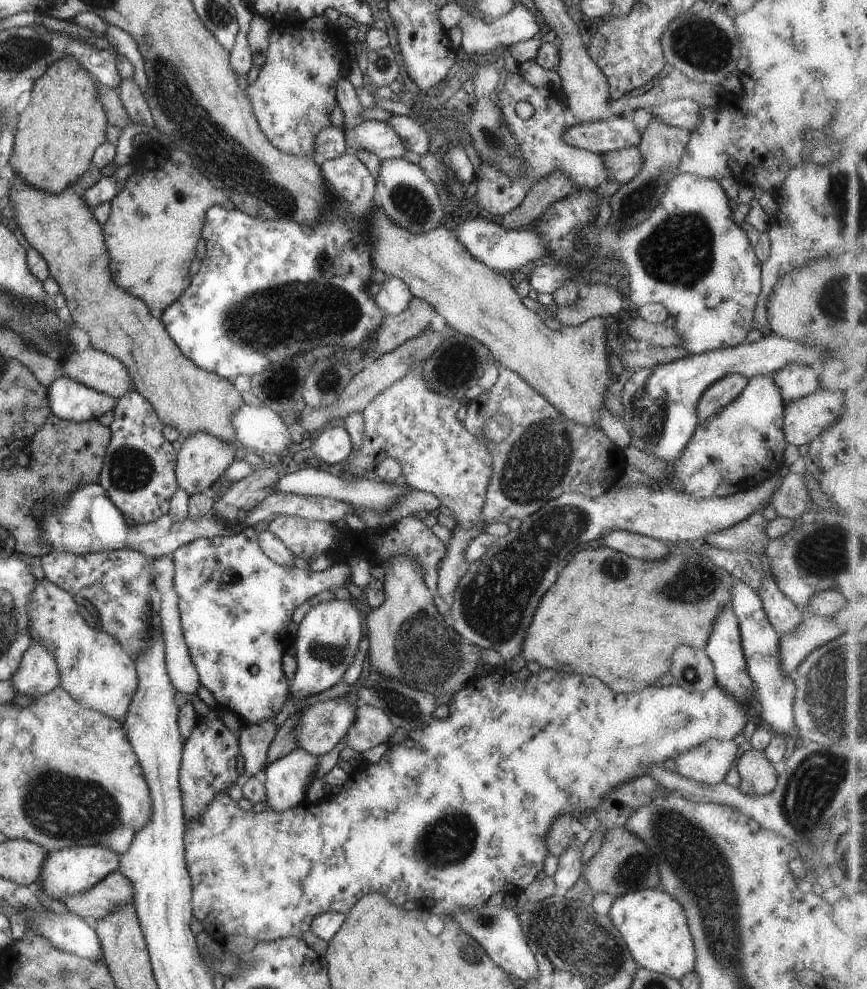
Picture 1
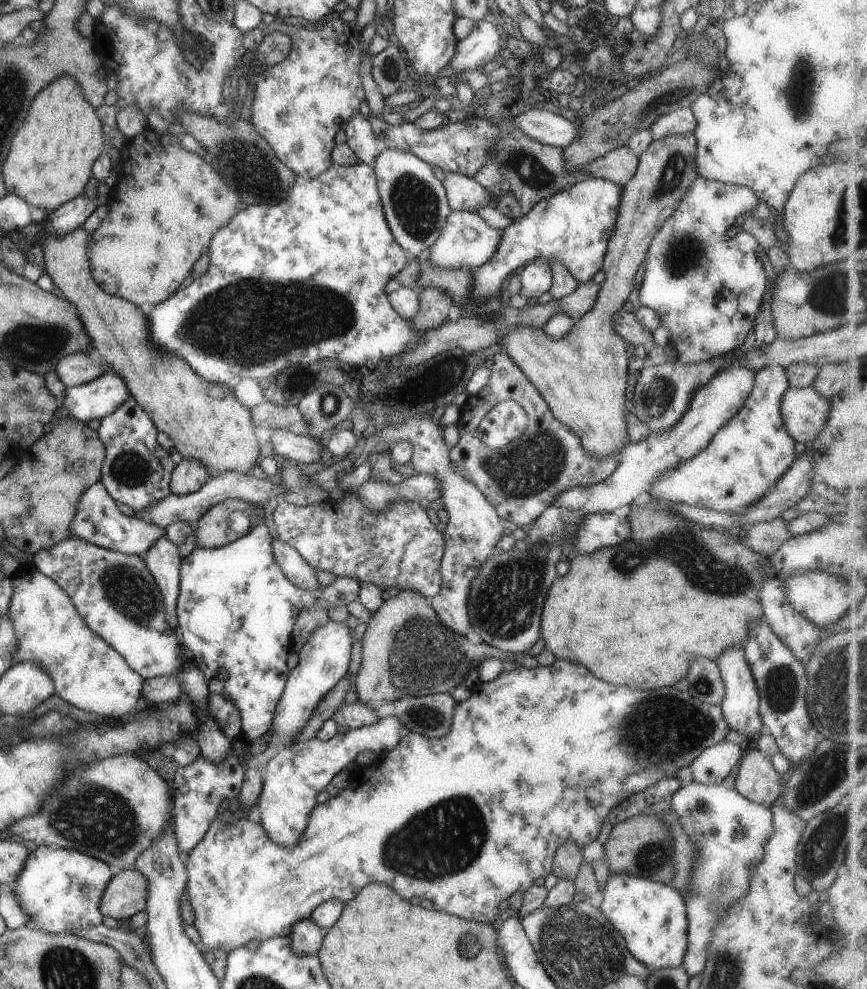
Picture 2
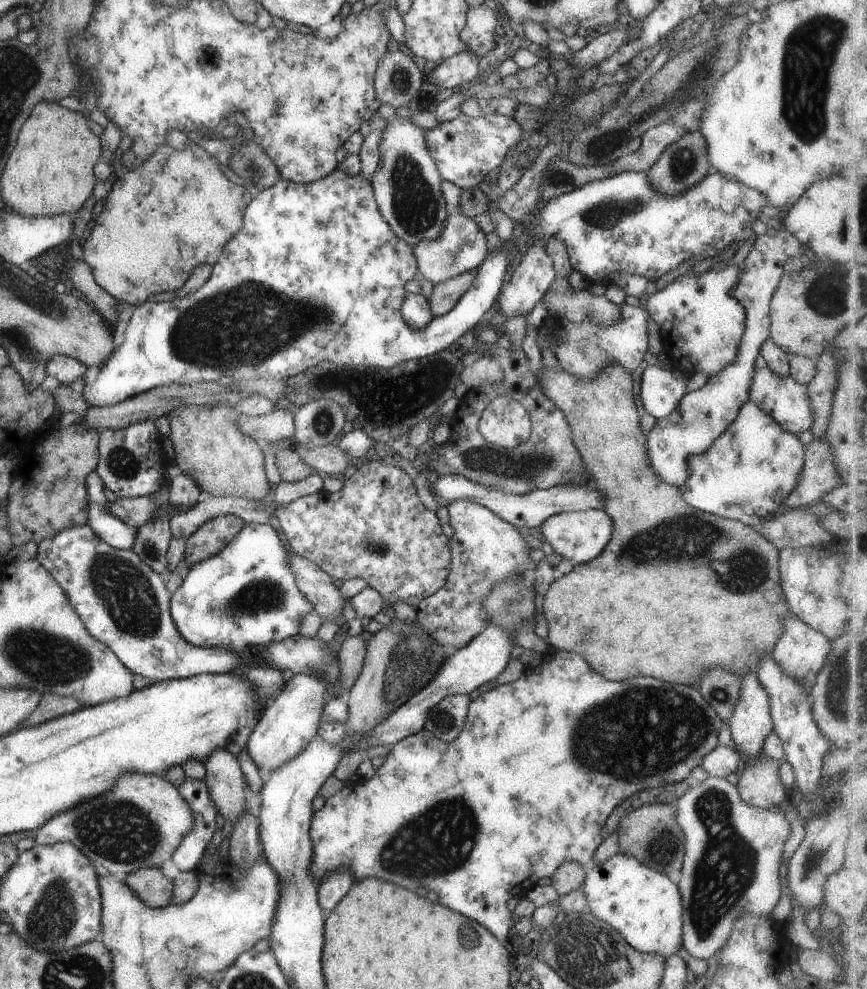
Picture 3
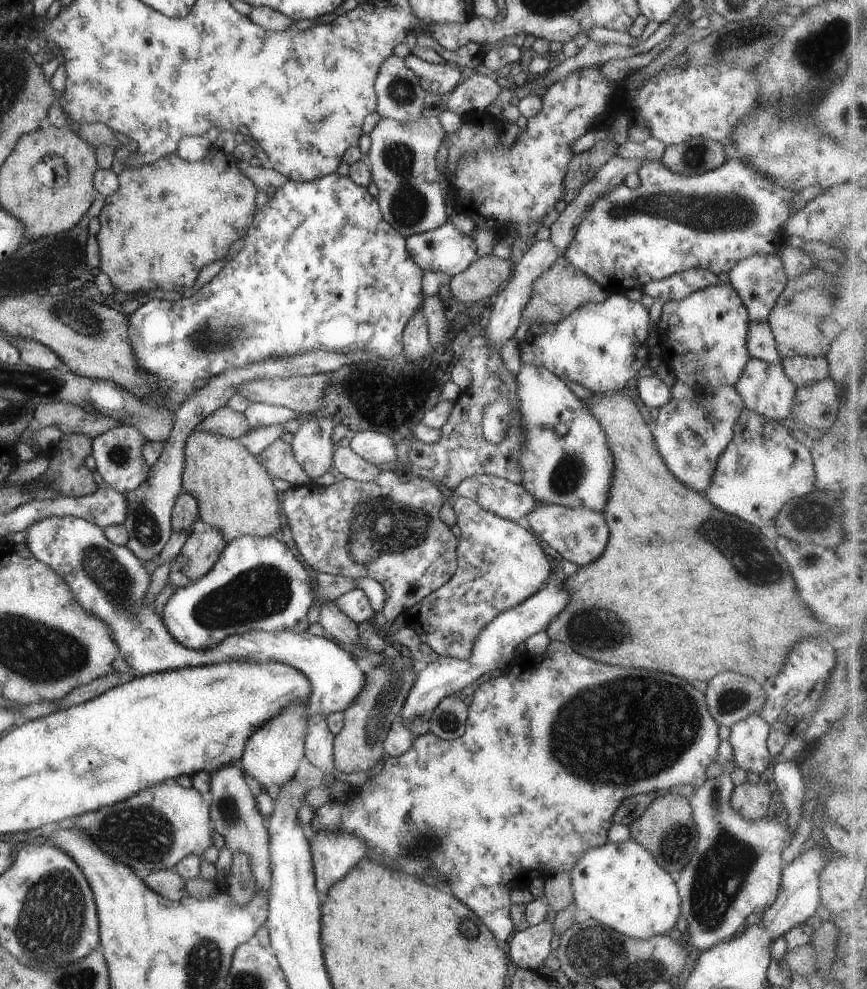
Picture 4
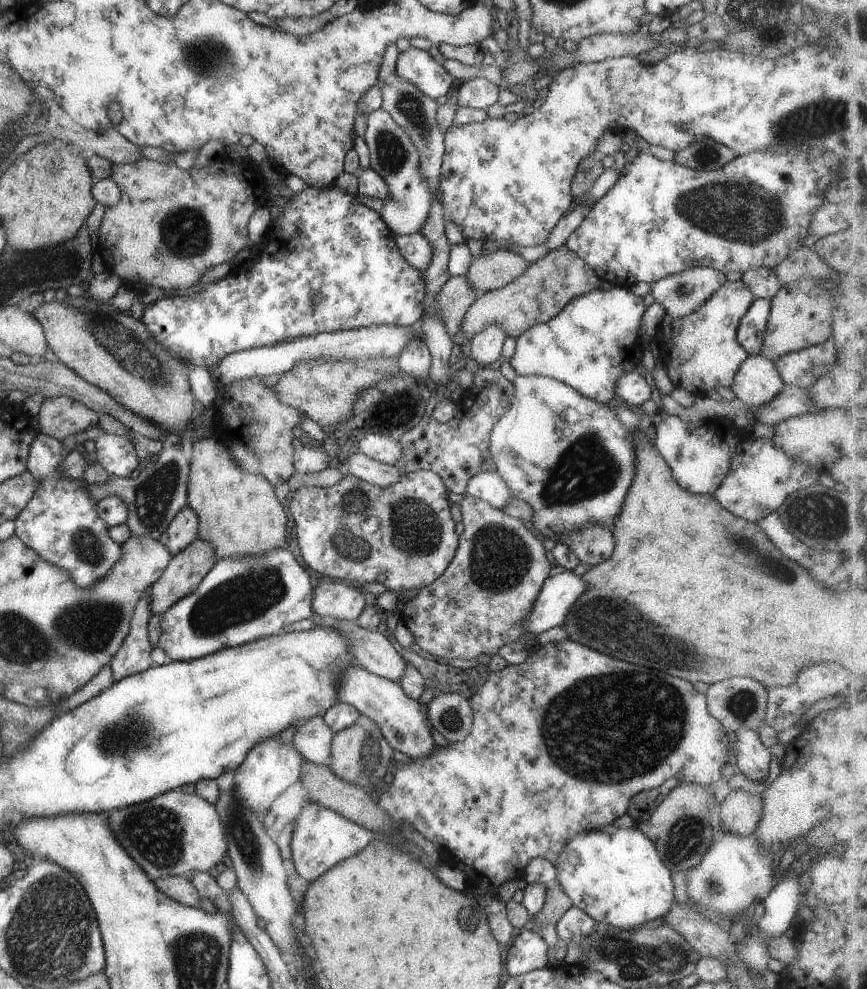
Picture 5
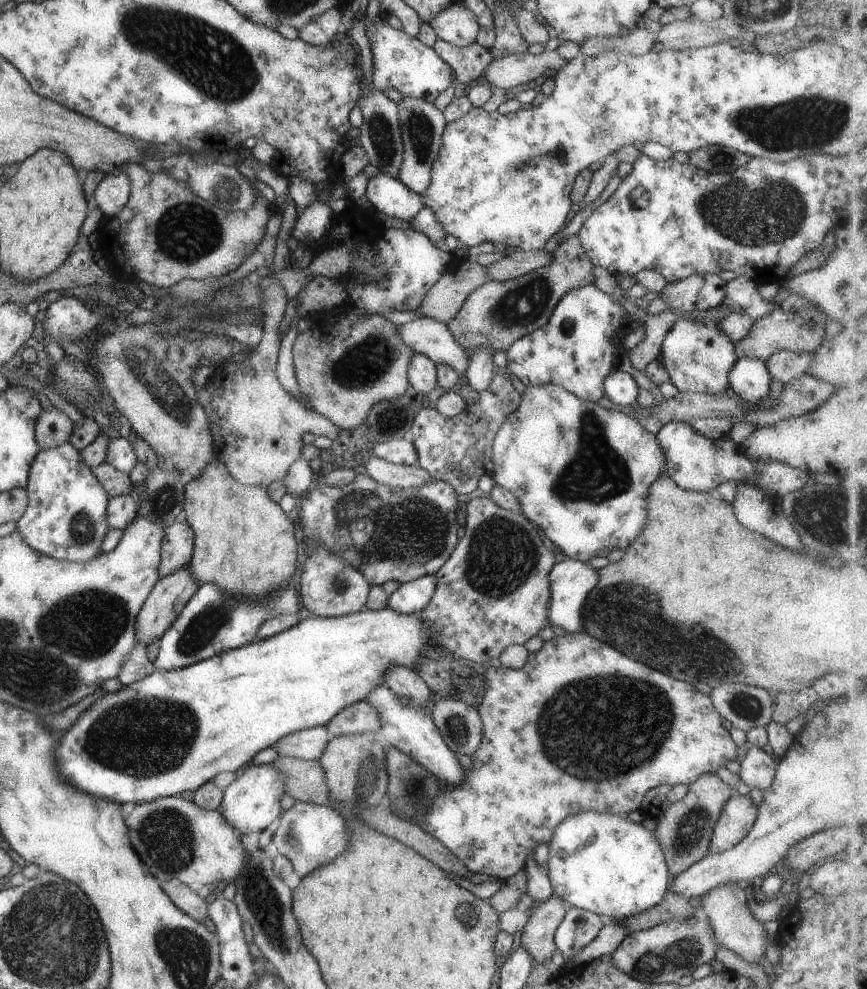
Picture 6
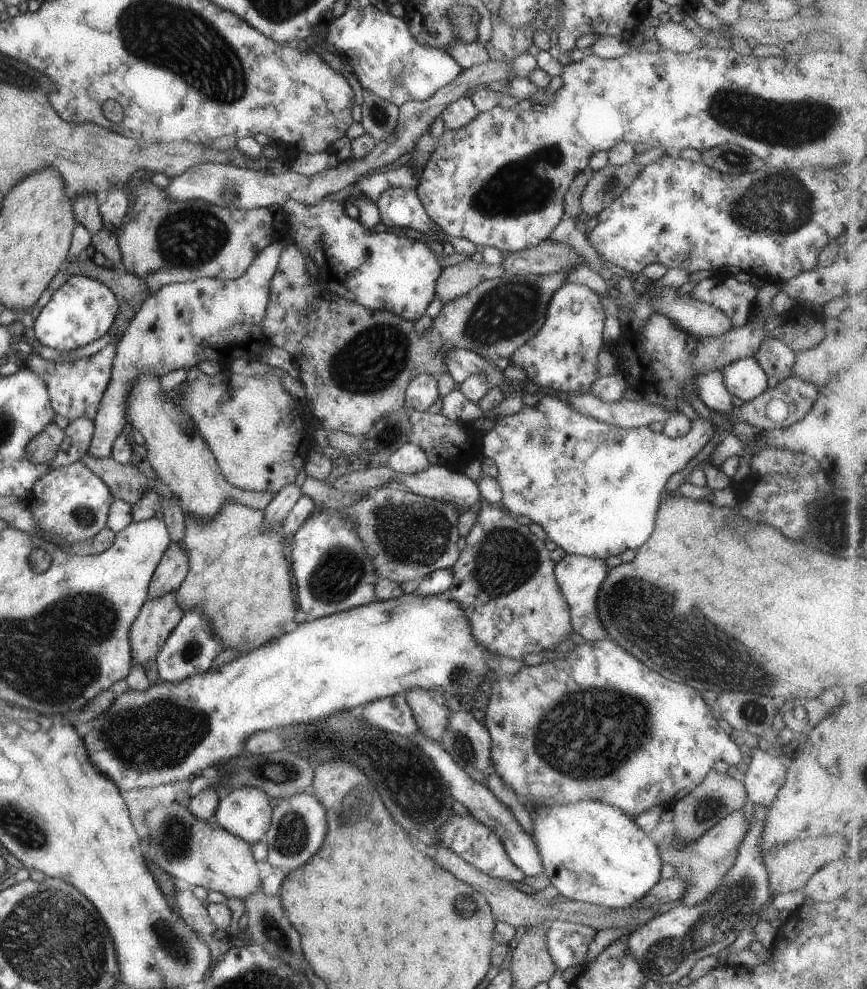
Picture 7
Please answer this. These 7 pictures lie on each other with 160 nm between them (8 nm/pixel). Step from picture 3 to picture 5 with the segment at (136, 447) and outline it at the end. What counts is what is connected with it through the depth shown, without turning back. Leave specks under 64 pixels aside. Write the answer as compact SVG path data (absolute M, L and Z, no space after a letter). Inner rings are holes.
M105 433L99 436L94 441L94 454L95 461L113 477L132 476L142 466L141 460L135 456L128 434Z

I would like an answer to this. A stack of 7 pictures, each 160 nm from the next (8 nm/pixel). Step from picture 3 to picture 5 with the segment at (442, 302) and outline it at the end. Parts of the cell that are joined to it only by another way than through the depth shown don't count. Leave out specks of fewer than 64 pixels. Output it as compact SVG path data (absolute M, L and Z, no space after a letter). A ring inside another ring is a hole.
M500 248L487 256L472 257L465 276L472 289L481 294L511 282L528 264L519 254Z

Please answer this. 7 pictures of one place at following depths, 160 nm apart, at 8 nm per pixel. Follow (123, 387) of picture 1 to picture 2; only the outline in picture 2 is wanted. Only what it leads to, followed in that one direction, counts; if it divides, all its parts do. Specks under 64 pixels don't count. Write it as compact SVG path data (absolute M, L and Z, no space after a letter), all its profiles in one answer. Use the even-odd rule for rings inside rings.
M73 352L65 356L55 367L55 373L64 387L73 387L93 380L104 370L93 365L89 354Z

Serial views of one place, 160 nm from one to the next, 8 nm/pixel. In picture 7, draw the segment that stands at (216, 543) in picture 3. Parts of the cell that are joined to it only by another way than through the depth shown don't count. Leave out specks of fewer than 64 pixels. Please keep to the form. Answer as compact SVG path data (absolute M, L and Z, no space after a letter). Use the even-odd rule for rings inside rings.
M175 590L143 602L128 631L132 666L145 667L145 663L155 661L159 648L182 614Z

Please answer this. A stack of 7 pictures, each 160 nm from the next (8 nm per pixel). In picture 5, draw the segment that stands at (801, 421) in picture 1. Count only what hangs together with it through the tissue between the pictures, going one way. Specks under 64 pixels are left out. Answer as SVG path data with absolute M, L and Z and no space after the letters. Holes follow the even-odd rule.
M757 354L747 355L741 362L733 375L730 390L743 405L754 407L769 402L783 385L774 361Z

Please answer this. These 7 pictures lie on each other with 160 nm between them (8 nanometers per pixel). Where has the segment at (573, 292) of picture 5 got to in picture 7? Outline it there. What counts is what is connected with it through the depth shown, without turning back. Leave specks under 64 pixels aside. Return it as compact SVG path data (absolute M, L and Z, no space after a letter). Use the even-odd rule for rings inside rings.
M288 240L284 245L270 279L261 332L271 345L291 355L305 390L304 403L317 426L359 436L364 436L379 416L399 412L413 376L427 372L438 380L441 372L446 372L443 356L451 348L475 352L493 364L499 358L509 360L541 328L553 292L576 270L483 280L468 294L442 306L427 334L415 334L412 323L395 314L364 308L309 282L299 248Z

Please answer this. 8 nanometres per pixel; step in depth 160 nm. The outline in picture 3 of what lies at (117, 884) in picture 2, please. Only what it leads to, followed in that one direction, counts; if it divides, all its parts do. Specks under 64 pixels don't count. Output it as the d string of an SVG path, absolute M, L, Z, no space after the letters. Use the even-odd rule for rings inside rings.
M159 867L141 868L121 880L143 906L163 908L171 901L172 880Z

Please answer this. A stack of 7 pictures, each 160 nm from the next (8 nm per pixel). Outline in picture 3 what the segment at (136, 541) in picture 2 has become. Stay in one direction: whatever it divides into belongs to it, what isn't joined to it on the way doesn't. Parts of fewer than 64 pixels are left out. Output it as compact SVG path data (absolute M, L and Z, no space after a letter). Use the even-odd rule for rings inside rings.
M91 470L86 477L87 490L87 526L91 532L113 549L132 549L137 530L127 526L107 508L104 485L97 476L96 470Z

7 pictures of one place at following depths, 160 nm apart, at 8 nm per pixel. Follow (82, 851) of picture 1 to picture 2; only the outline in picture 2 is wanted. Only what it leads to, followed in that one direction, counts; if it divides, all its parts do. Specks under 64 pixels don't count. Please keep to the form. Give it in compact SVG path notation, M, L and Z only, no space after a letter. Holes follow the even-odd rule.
M40 845L29 853L23 868L21 868L19 878L11 887L15 892L15 898L19 900L19 906L29 916L26 926L48 934L68 934L71 926L73 928L77 928L77 926L88 928L104 921L101 912L99 912L99 898L111 878L109 864L105 864L103 860L70 849Z

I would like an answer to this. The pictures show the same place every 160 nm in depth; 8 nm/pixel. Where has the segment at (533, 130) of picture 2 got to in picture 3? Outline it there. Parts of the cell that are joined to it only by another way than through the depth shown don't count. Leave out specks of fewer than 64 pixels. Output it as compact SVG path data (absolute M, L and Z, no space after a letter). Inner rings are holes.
M460 113L453 120L424 131L425 148L435 162L440 179L461 190L477 187L487 174L502 164L508 148L517 144L523 136L521 124L517 124L513 117L497 114L469 118Z

